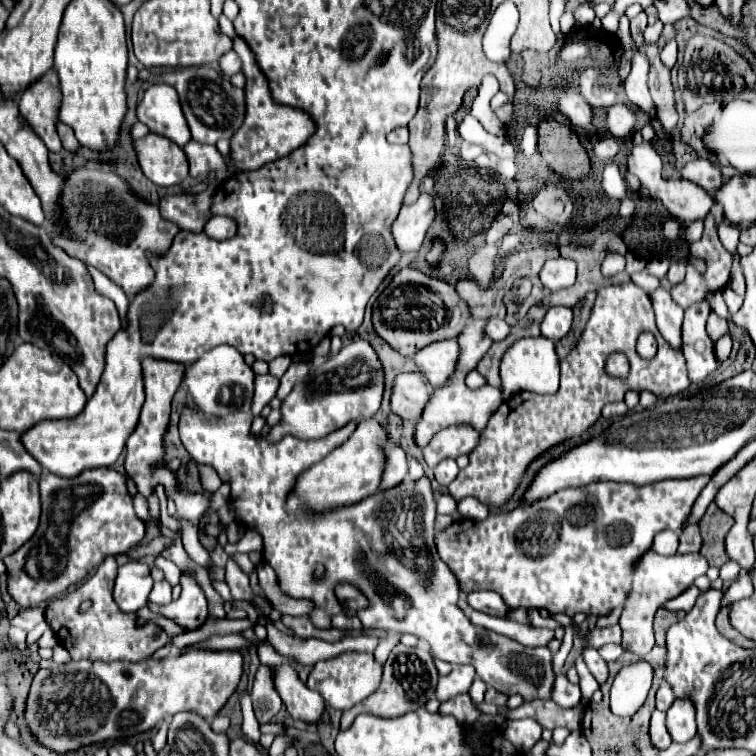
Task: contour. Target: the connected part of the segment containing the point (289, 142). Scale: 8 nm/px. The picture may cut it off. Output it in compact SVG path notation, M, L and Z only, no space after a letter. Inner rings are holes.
M242 37L234 39L234 51L240 55L242 73L246 75L248 111L246 111L246 119L244 119L242 127L232 137L232 151L226 157L226 163L232 171L236 171L236 169L252 171L252 169L260 169L262 165L276 161L284 155L290 155L294 149L302 147L316 133L316 123L306 111L272 101L270 91L268 91L268 81L264 79L260 67L256 65L252 49L248 47L248 43Z

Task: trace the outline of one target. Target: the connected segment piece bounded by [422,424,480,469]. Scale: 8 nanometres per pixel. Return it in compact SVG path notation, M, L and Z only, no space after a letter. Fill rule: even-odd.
M466 424L442 429L422 449L424 461L434 469L442 459L456 459L458 455L469 454L479 437L480 432Z

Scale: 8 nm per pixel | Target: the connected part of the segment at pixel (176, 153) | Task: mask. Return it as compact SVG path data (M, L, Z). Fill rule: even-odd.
M150 133L136 141L136 151L144 175L154 185L174 187L188 177L186 153L170 139Z

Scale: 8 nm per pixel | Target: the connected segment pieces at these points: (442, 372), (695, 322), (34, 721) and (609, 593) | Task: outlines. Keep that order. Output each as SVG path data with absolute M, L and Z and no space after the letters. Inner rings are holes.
M446 339L446 341L438 341L420 349L414 355L414 361L420 373L426 377L426 381L432 387L438 387L448 383L448 379L456 371L458 355L460 355L460 347L456 339Z
M706 301L694 303L686 309L684 325L682 325L682 345L684 345L684 359L688 369L690 383L704 381L716 367L714 343L706 333L706 321L710 315L710 305Z
M192 649L182 655L170 655L170 659L162 659L162 661L152 661L152 659L138 661L138 663L70 661L66 665L38 671L28 695L26 721L32 733L38 735L38 739L46 747L60 753L78 749L86 743L108 741L108 739L128 739L130 735L138 735L152 729L166 715L174 715L176 711L194 711L206 717L208 721L212 721L218 715L218 711L226 705L230 695L236 691L242 677L242 663L244 663L244 657L240 651L208 651L208 649Z
M710 475L690 479L666 479L636 487L630 483L590 483L586 487L556 491L528 507L514 509L512 513L492 511L486 521L460 521L452 523L446 531L436 533L438 555L448 563L456 575L462 591L488 589L502 595L510 607L544 607L550 613L592 613L608 615L614 607L622 605L632 587L632 567L650 549L658 531L680 531L686 523L694 501L708 485Z

